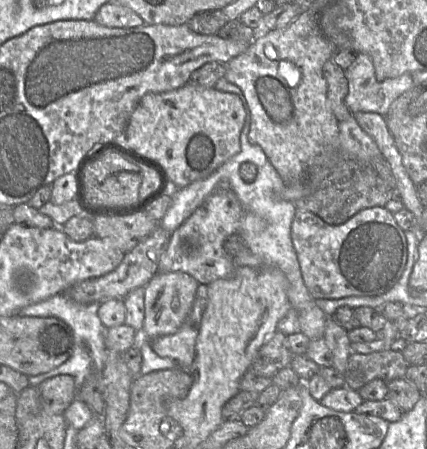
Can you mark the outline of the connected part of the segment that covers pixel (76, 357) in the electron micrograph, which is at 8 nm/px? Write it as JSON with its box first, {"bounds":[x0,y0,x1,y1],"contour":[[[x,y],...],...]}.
{"bounds":[18,293,108,391],"contour":[[[65,293],[54,295],[36,304],[22,309],[18,315],[29,317],[56,317],[63,320],[71,329],[73,334],[73,349],[70,357],[60,366],[51,371],[39,375],[29,376],[28,382],[31,386],[38,386],[41,382],[58,376],[70,375],[74,378],[76,391],[83,385],[92,373],[100,374],[105,366],[108,349],[105,346],[105,330],[99,318],[99,304],[80,304],[66,296]]]}

